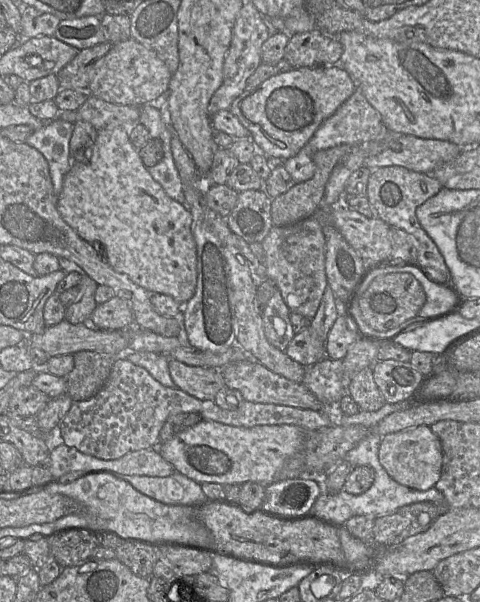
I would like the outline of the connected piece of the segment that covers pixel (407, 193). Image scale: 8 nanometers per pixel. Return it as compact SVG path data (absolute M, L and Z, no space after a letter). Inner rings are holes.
M387 166L371 171L367 185L367 198L378 218L390 227L403 229L414 236L418 249L416 261L423 266L436 269L447 281L451 282L451 272L444 256L436 243L423 229L416 216L417 208L437 195L442 188L441 183L432 174L415 172L401 166Z

